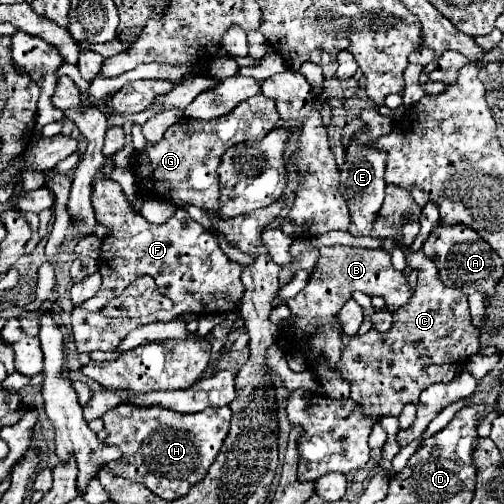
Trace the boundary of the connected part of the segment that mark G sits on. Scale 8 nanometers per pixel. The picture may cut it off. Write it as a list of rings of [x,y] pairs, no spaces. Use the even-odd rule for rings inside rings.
[[[261,93],[255,95],[253,99],[241,101],[233,111],[229,111],[229,115],[221,119],[203,121],[203,119],[183,117],[165,131],[159,143],[147,145],[143,153],[137,153],[133,157],[131,173],[135,175],[135,185],[137,189],[147,191],[149,195],[153,193],[163,201],[173,201],[173,203],[183,201],[195,207],[217,211],[217,195],[219,195],[217,167],[221,155],[235,143],[261,139],[265,133],[277,127],[277,121],[279,113],[275,101],[267,99]]]

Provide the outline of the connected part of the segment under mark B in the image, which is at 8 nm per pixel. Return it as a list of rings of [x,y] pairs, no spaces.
[[[321,247],[319,261],[311,273],[309,283],[301,293],[287,301],[291,309],[289,325],[295,325],[295,353],[299,353],[307,369],[315,371],[319,363],[327,363],[329,369],[339,361],[343,341],[341,341],[341,325],[337,323],[337,311],[351,299],[353,291],[363,291],[365,295],[381,295],[387,301],[387,307],[399,309],[411,297],[407,279],[401,271],[395,271],[389,255],[383,249],[363,249],[363,247]]]

